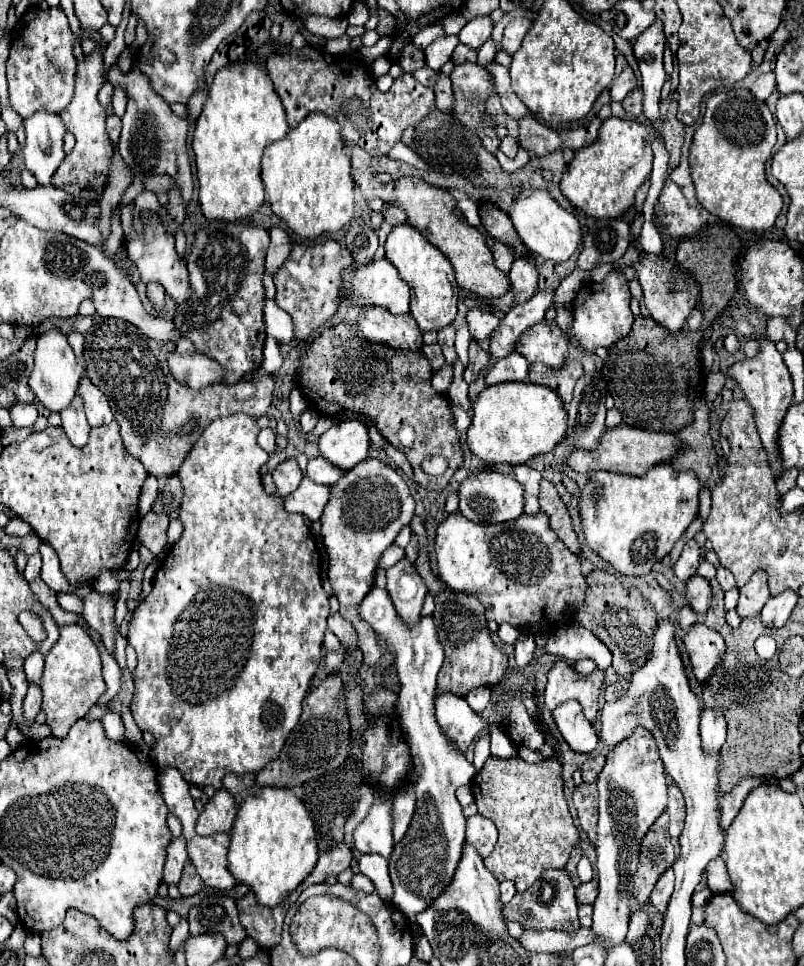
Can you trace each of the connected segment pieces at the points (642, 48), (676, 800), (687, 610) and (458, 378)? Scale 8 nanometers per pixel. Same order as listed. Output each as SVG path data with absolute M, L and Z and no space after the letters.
M651 25L647 33L643 33L635 45L633 53L641 69L641 89L645 93L643 101L643 115L655 125L659 131L659 93L665 81L665 69L663 69L663 51L665 51L665 33L661 27Z
M669 779L669 787L667 787L667 813L671 815L671 823L669 823L669 835L671 837L679 837L681 829L683 829L683 817L685 817L685 805L683 805L683 795L679 793L679 787Z
M683 607L683 609L679 609L677 611L677 623L679 623L679 627L681 629L689 629L693 623L697 623L699 621L699 617L697 617L697 613L691 609L691 607Z
M455 361L455 377L453 377L453 383L451 383L451 387L449 387L449 391L447 391L447 397L451 399L451 403L455 403L455 405L459 405L463 411L467 411L469 415L471 415L471 401L469 401L469 395L467 395L467 383L465 383L465 379L463 379L463 365L461 365L461 361Z

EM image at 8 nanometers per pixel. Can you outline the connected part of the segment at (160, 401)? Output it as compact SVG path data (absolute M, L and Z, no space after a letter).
M101 319L93 323L93 327L85 333L83 357L87 365L87 377L109 399L115 421L121 427L125 449L143 463L149 475L155 477L167 477L177 473L185 455L191 451L191 447L211 421L231 413L249 413L253 417L267 415L267 409L273 399L273 377L263 367L255 373L255 381L239 381L235 385L213 383L209 387L195 391L191 387L177 383L167 367L167 353L171 351L171 347L173 343L159 343L155 339L149 339L147 335L141 335L141 331L135 325L121 319Z

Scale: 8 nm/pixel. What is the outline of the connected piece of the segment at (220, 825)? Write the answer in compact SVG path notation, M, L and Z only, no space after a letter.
M219 789L205 805L205 811L199 815L195 831L201 837L209 837L213 833L223 833L223 831L229 833L235 815L237 815L237 805L233 795L227 789Z

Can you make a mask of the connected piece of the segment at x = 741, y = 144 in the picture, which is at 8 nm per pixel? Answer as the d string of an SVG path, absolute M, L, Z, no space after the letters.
M747 89L719 91L707 99L705 115L693 135L689 153L691 177L701 207L717 219L745 231L765 231L773 227L783 209L779 191L765 177L765 163L777 139L775 131L773 113Z

